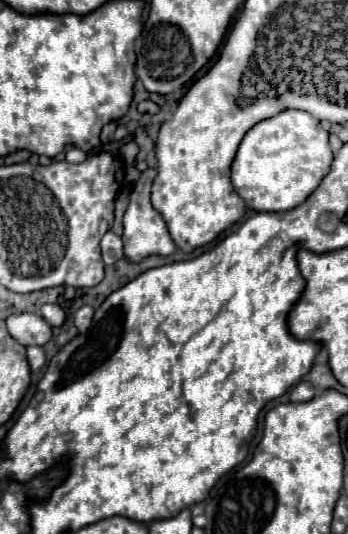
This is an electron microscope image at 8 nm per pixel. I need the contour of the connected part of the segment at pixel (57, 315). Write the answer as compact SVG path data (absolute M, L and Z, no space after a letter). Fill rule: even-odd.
M44 305L40 309L40 315L50 323L50 325L62 325L64 323L64 311L58 305Z

